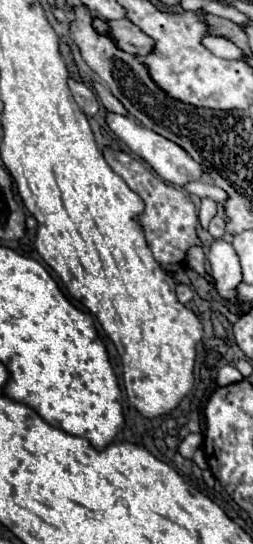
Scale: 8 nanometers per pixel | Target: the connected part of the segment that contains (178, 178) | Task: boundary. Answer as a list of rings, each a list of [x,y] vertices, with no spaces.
[[[107,112],[105,122],[113,130],[113,134],[117,138],[121,138],[133,150],[133,154],[137,154],[139,158],[143,158],[165,182],[183,186],[189,180],[201,180],[203,170],[199,168],[199,164],[195,164],[195,160],[191,160],[191,156],[183,148],[179,148],[175,142],[163,138],[161,134],[157,134],[157,132],[141,126],[133,116],[123,116],[123,114],[115,114],[115,112]]]

